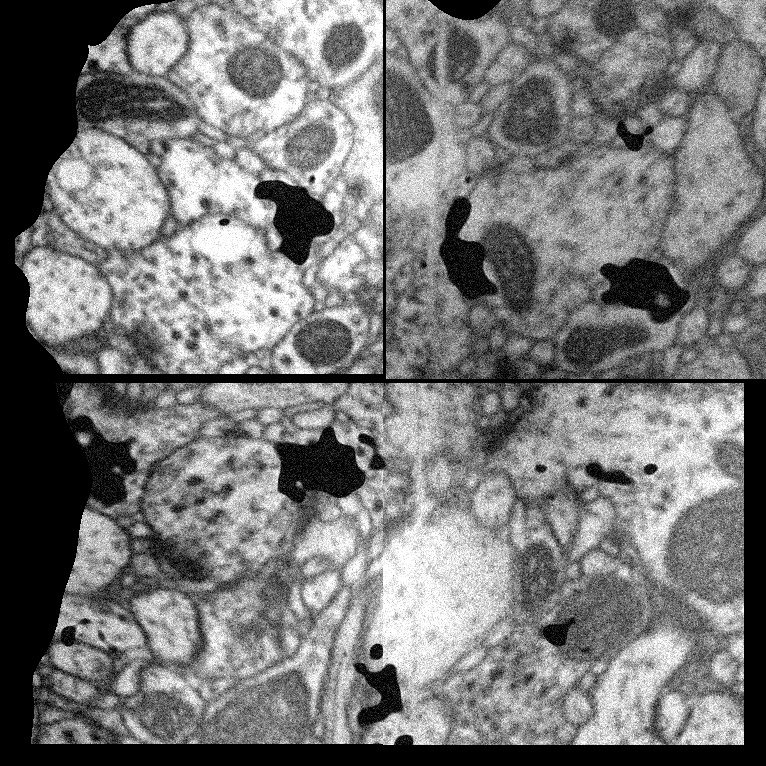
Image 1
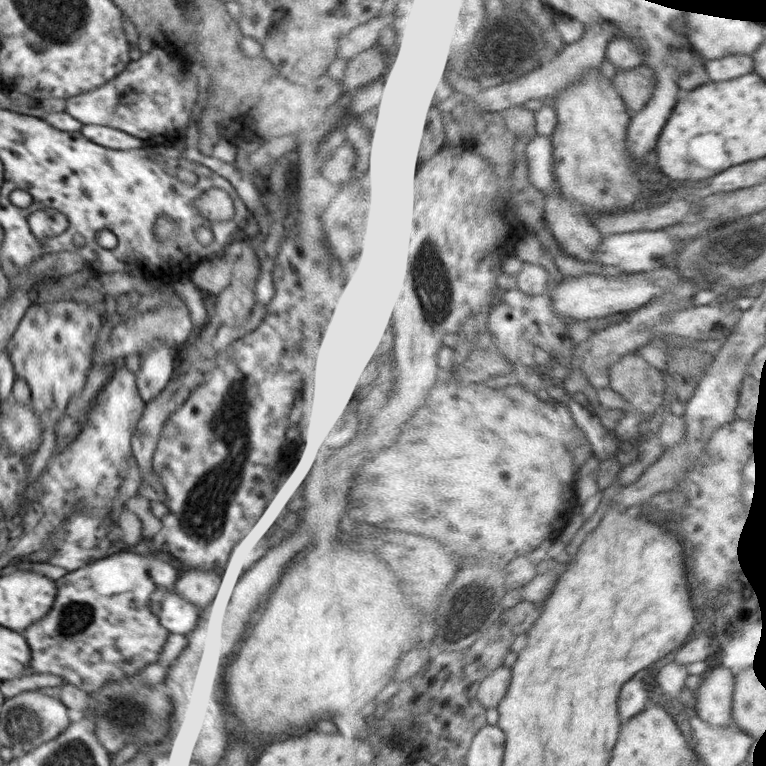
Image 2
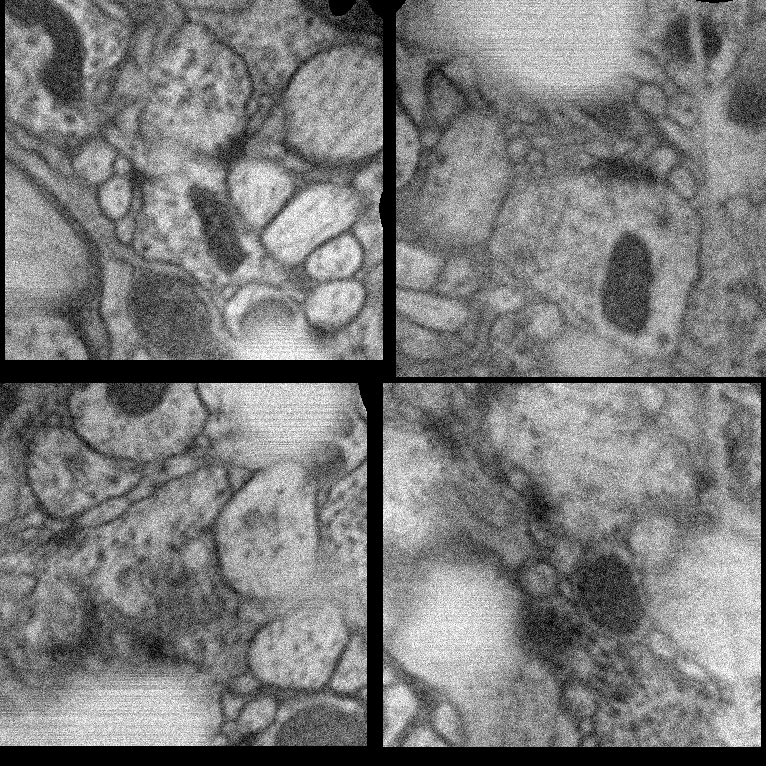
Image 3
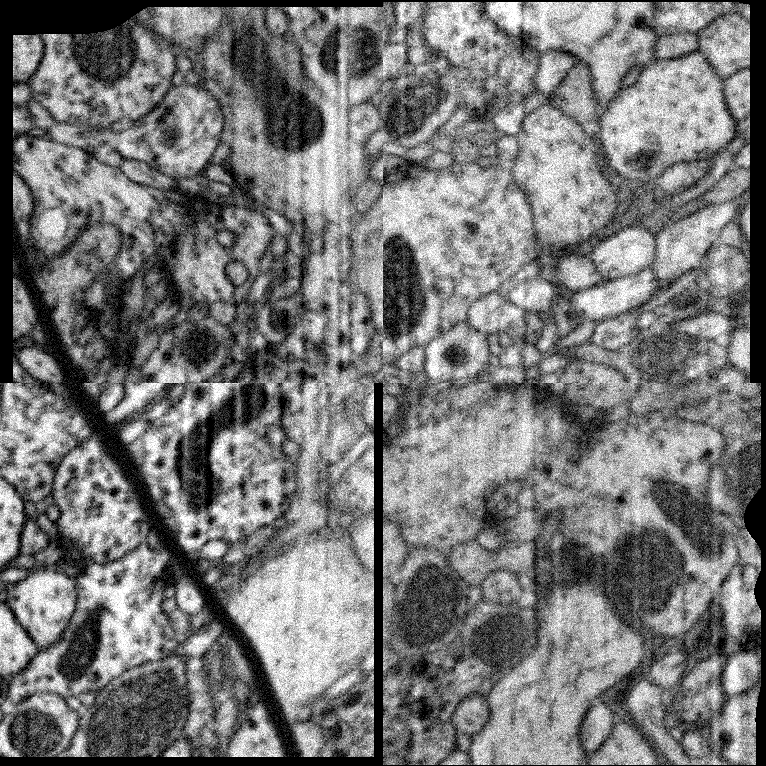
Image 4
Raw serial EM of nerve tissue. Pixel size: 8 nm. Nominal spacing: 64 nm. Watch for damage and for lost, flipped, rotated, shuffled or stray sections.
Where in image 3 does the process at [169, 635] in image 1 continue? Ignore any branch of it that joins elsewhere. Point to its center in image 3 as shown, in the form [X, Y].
[258, 189]

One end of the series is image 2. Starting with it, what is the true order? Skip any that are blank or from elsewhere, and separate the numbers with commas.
2, 3, 4, 1

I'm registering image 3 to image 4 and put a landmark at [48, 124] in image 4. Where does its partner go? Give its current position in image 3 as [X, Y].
[191, 455]

